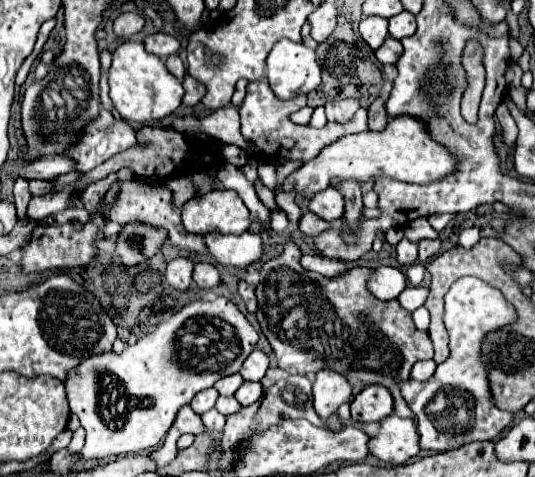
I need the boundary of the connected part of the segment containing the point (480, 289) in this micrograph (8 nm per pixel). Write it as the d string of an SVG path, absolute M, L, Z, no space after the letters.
M477 278L457 280L445 294L445 326L449 332L451 356L441 362L435 374L425 382L401 382L401 394L419 420L421 448L445 452L465 446L475 440L495 440L505 430L515 414L493 406L485 368L479 362L479 344L489 330L513 322L515 310L501 298L501 292Z

